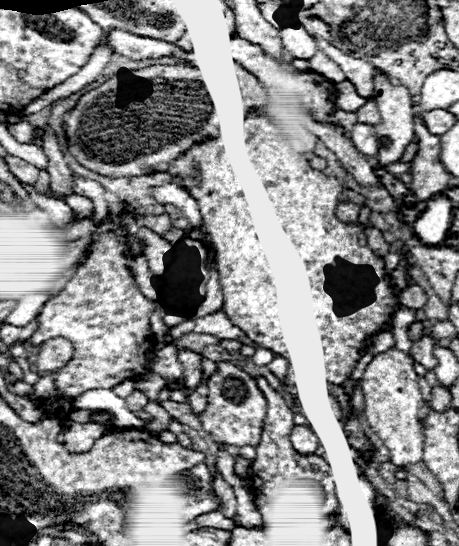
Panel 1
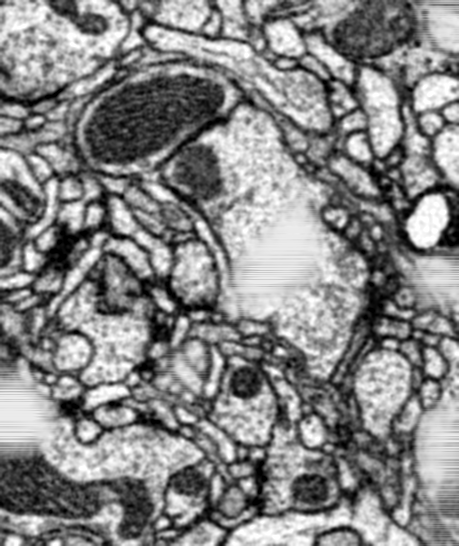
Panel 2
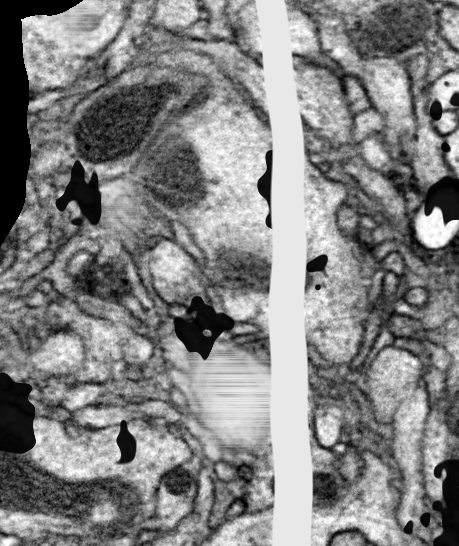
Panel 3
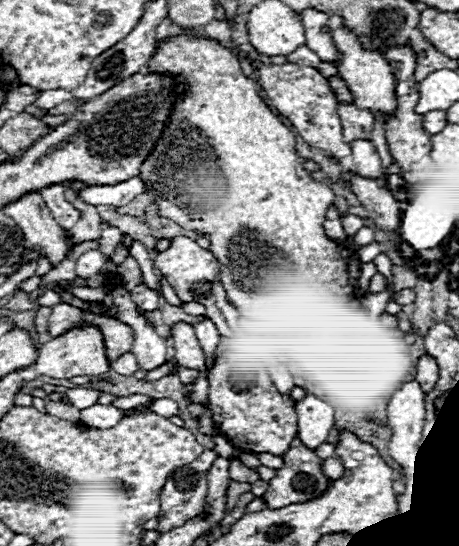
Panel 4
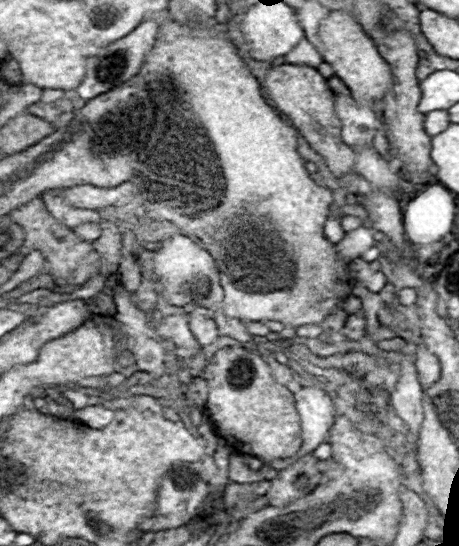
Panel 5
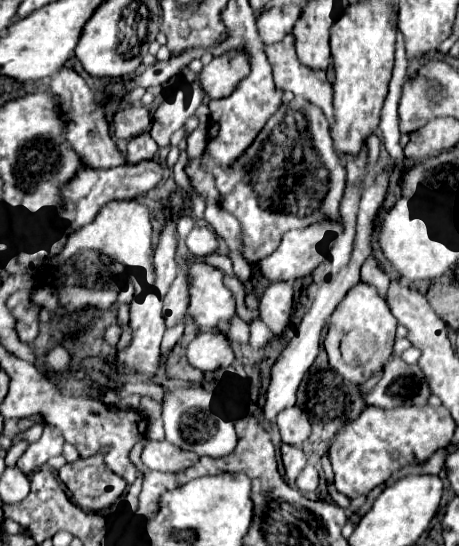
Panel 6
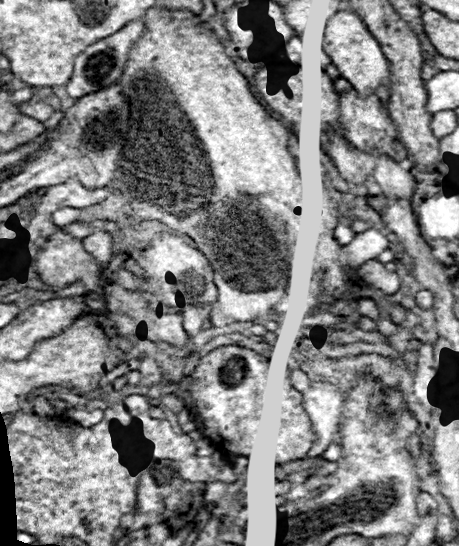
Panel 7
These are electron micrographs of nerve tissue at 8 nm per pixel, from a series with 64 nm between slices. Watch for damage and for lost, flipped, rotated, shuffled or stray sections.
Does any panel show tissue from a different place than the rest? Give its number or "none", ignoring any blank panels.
6

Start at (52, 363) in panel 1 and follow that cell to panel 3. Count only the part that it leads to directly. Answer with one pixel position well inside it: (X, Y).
(63, 353)

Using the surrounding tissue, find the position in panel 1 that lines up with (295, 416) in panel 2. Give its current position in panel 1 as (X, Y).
(284, 419)

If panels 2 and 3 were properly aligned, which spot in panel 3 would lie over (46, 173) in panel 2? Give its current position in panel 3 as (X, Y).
(40, 173)

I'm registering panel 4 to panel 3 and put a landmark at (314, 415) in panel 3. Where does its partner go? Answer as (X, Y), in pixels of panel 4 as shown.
(298, 415)

